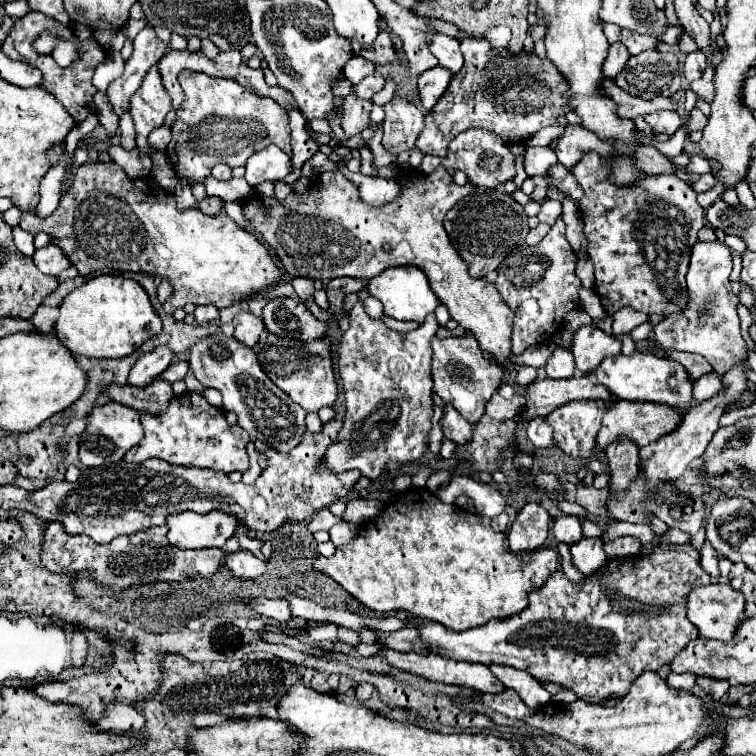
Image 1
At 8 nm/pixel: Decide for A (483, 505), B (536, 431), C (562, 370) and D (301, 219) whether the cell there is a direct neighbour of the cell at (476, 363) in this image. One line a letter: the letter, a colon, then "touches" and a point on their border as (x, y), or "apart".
A: apart
B: apart
C: apart
D: touches (485, 353)

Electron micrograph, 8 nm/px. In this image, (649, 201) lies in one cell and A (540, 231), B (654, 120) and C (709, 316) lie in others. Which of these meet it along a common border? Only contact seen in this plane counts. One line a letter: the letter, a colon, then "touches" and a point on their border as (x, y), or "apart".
A: apart
B: apart
C: touches (685, 283)

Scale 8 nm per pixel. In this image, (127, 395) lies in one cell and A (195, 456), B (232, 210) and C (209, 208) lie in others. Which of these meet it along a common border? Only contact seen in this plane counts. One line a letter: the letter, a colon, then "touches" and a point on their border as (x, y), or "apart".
A: touches (158, 413)
B: apart
C: apart

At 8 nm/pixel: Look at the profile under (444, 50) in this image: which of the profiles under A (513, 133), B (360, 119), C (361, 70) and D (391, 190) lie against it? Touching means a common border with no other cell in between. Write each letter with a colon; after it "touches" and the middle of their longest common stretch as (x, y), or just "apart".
A: touches (462, 56)
B: apart
C: apart
D: apart

